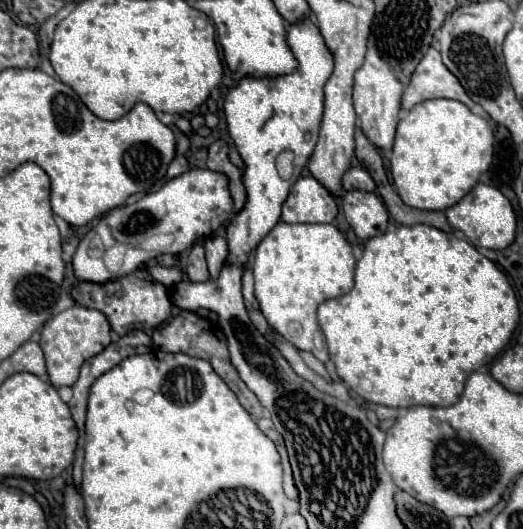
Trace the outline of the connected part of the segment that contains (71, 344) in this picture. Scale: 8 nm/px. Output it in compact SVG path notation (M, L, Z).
M74 305L66 311L58 313L56 317L52 317L50 321L44 323L42 333L40 333L40 347L46 357L46 369L48 369L50 383L54 387L74 385L82 363L86 359L98 355L108 345L110 345L110 325L100 311Z

